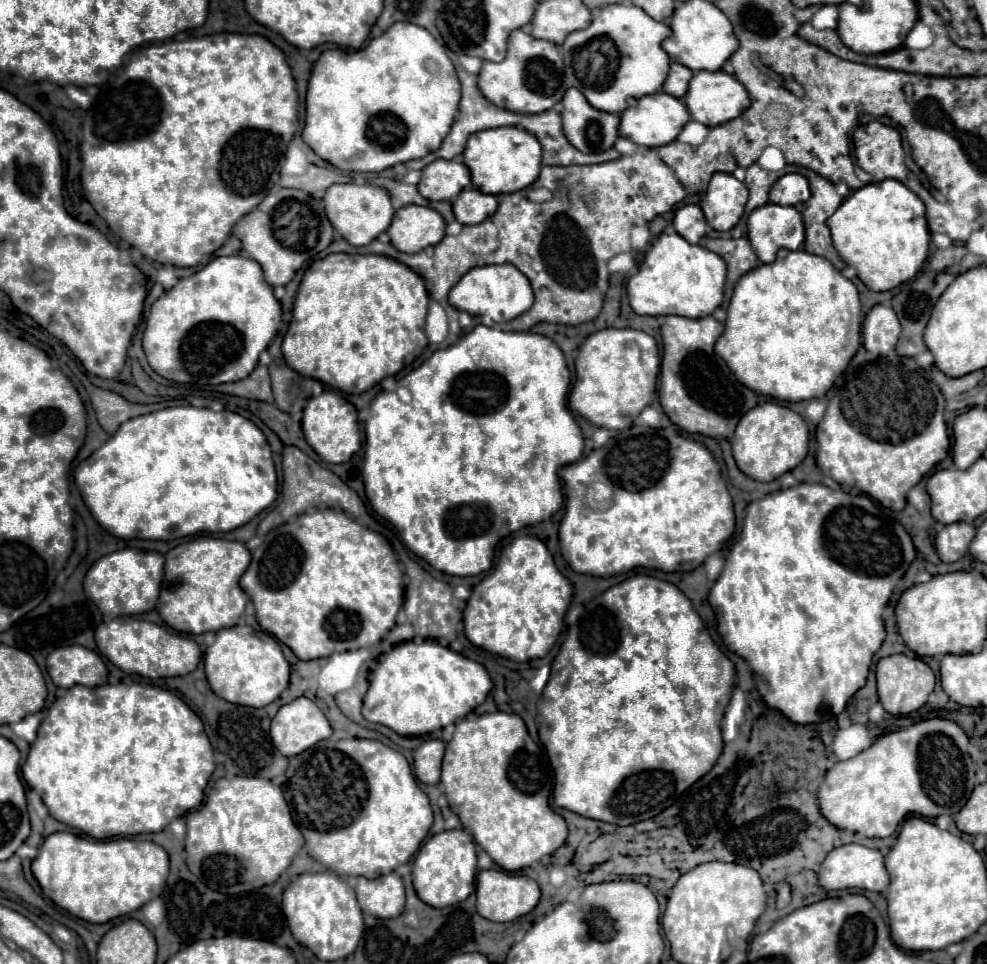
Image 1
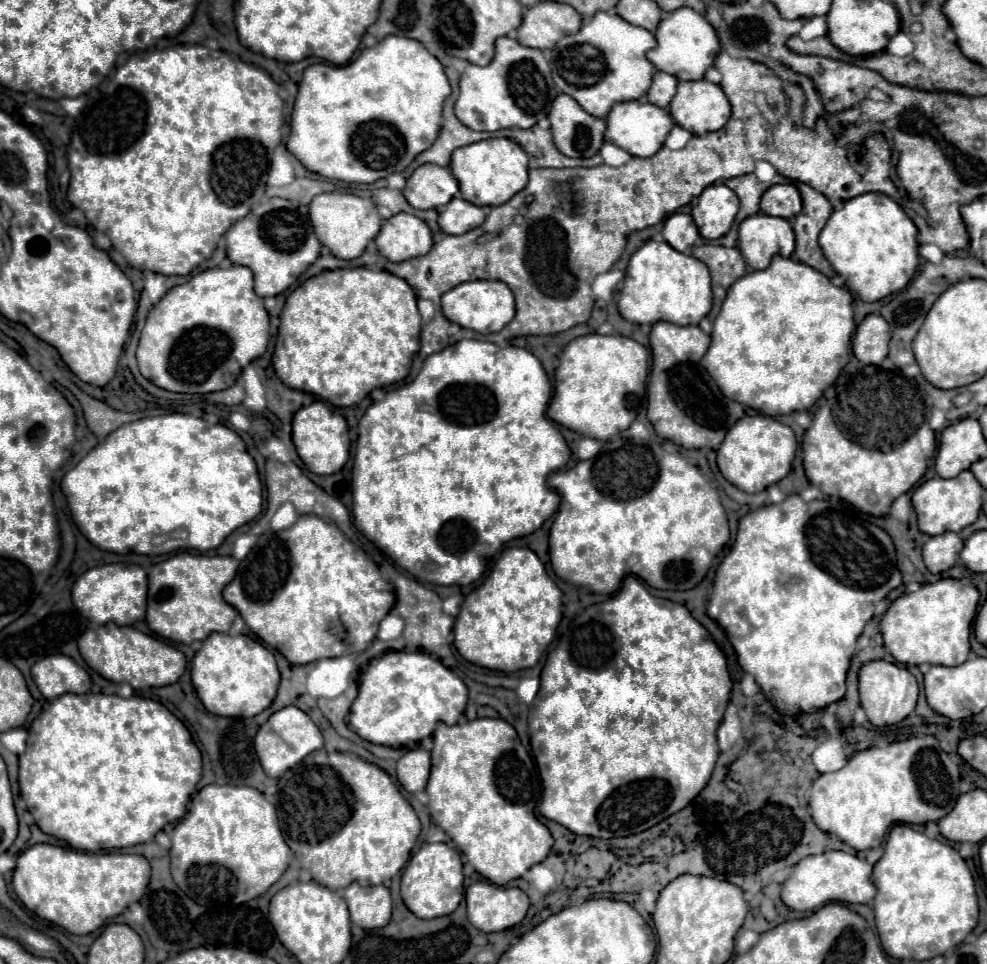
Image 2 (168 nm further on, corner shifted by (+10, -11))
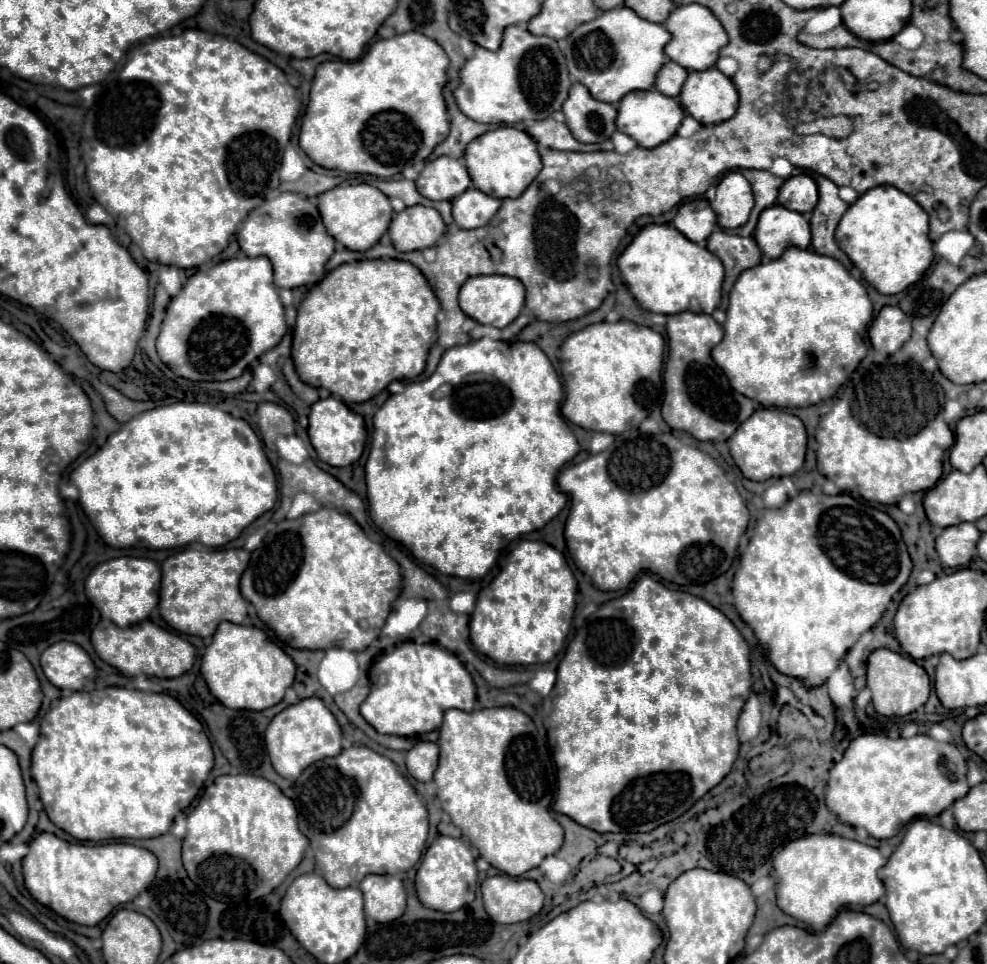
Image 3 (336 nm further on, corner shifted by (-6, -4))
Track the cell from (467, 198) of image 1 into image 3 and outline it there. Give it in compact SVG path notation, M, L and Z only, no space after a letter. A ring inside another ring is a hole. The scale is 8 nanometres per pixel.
M474 187L452 199L452 217L460 229L478 229L488 225L498 209L500 199L488 197Z

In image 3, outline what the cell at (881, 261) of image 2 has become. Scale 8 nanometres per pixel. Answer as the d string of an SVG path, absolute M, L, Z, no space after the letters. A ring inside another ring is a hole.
M892 185L868 189L848 207L836 227L836 243L862 271L864 279L882 295L894 295L922 279L934 261L928 239L928 215L906 193Z

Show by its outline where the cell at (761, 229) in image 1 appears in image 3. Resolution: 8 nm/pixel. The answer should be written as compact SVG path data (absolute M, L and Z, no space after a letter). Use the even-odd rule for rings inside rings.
M772 205L760 213L754 239L768 259L780 257L788 247L808 249L811 244L809 220L802 213Z

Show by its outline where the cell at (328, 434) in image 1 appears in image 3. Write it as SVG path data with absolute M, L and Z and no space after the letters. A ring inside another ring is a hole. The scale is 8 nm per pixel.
M330 395L328 399L320 399L312 405L312 411L308 415L308 436L312 441L312 447L316 449L320 461L332 465L332 467L346 467L360 459L366 443L366 431L364 431L364 419L362 415L354 413L346 407L344 401Z

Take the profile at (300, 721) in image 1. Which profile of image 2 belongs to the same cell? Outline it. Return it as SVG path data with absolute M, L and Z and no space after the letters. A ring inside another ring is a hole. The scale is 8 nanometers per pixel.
M286 706L278 712L274 712L260 728L254 738L254 750L256 756L264 768L264 772L270 778L280 778L288 768L296 766L304 756L308 756L314 750L320 750L324 746L324 738L316 724L296 706Z

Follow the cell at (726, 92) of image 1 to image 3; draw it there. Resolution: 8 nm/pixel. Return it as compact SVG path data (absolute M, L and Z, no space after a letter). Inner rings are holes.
M716 67L690 71L680 93L680 105L686 115L704 125L732 119L736 115L738 101L740 97L732 79Z

